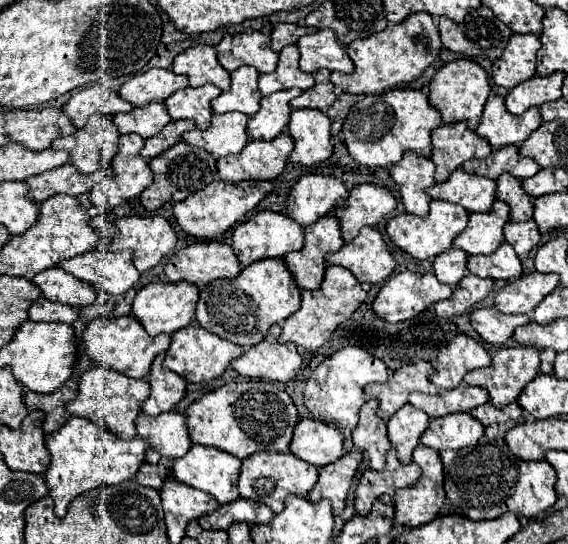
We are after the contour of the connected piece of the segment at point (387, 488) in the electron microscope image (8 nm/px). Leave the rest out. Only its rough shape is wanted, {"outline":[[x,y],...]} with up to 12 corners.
{"outline":[[394,448],[386,468],[358,480],[356,512],[366,516],[378,496],[416,484],[420,466],[400,464]]}

